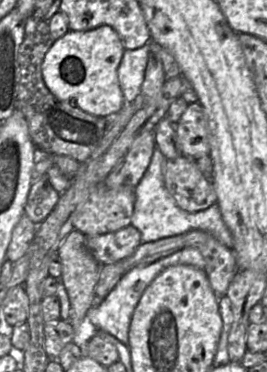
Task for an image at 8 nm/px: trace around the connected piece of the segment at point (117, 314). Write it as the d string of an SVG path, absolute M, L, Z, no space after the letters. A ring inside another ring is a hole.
M184 247L147 266L138 266L128 270L117 285L98 306L92 306L87 312L86 327L93 331L105 331L116 337L129 349L129 328L134 310L148 285L166 268L174 265L191 265L205 270L205 260L195 247Z

